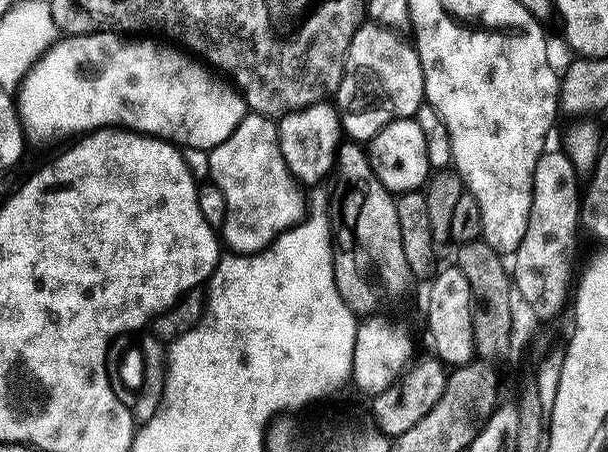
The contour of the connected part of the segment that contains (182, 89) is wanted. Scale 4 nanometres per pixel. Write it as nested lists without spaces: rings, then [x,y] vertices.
[[[115,32],[73,34],[60,37],[40,54],[17,91],[19,120],[30,141],[32,138],[35,142],[55,142],[70,134],[79,136],[100,128],[126,128],[162,138],[179,148],[192,146],[210,152],[235,131],[248,108],[234,85],[223,86],[224,79],[212,73],[202,61],[192,60],[182,49],[166,41],[130,42],[127,38],[130,37]]]

